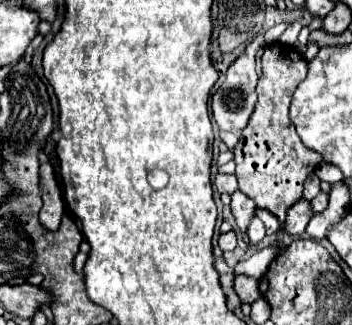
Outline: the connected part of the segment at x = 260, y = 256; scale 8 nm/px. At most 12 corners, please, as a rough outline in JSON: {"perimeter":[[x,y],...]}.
{"perimeter":[[280,243],[256,251],[234,267],[244,273],[260,279],[280,251]]}

